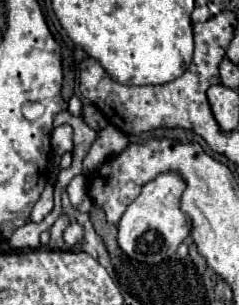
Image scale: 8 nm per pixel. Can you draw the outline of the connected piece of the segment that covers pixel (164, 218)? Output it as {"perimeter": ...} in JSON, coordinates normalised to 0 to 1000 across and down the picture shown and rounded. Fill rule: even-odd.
{"perimeter":[[[674,567],[665,580],[598,607],[590,639],[531,679],[506,725],[490,731],[490,751],[498,751],[490,797],[531,843],[623,869],[649,869],[724,843],[724,830],[782,784],[799,751],[782,705],[749,679],[766,620],[774,620],[774,593],[741,567]]]}

